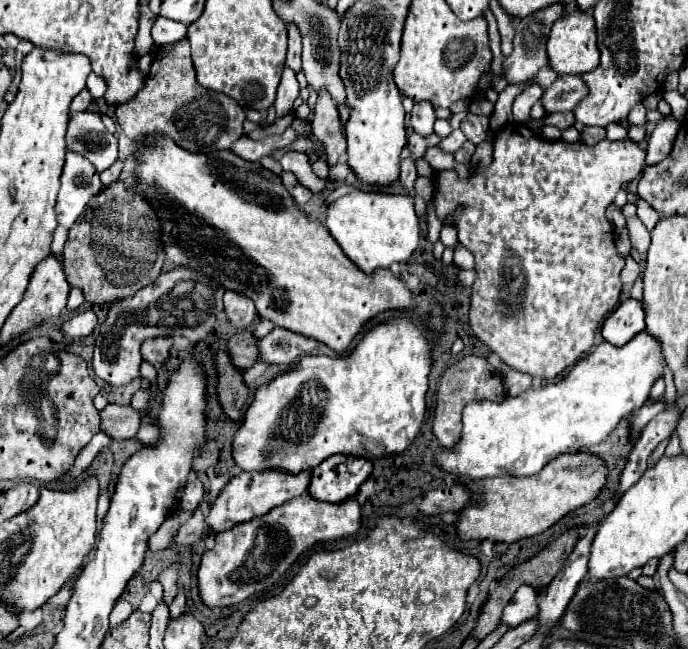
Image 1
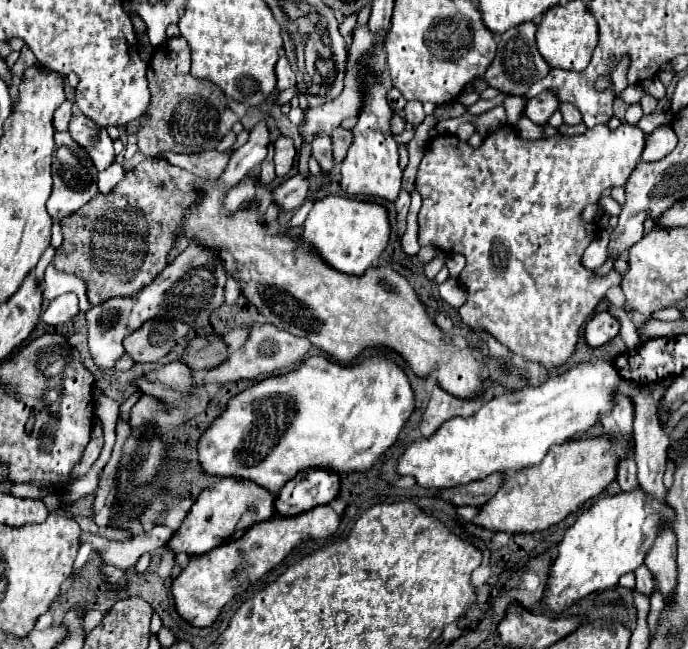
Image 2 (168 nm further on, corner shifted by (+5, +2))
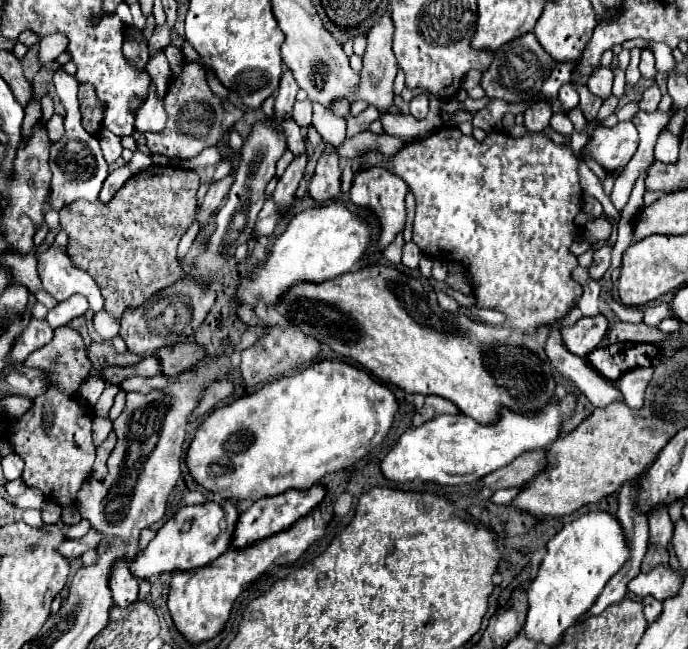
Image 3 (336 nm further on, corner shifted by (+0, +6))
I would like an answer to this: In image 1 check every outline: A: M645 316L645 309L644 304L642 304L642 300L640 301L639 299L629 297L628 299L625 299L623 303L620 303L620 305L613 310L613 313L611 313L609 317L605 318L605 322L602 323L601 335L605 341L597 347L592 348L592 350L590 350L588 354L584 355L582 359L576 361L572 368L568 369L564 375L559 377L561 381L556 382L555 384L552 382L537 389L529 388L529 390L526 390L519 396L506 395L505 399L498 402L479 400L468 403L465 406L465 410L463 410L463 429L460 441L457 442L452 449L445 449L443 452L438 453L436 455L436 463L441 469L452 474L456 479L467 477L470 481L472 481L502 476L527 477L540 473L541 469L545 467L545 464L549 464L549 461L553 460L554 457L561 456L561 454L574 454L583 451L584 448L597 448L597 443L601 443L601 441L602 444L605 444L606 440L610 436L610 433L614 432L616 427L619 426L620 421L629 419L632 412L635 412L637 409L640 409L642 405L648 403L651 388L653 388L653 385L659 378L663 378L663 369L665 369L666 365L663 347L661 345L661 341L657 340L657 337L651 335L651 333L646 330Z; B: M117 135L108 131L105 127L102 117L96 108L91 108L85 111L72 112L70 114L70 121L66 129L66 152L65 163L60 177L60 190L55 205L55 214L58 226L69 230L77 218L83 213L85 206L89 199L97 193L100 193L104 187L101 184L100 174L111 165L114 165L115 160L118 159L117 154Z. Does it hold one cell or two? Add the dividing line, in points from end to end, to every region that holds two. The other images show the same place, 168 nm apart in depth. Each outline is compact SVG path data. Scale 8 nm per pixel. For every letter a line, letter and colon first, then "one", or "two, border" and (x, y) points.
A: two, border (645, 330), (641, 330), (619, 346), (607, 340), (605, 341)
B: two, border (68, 151), (80, 153), (100, 173)

